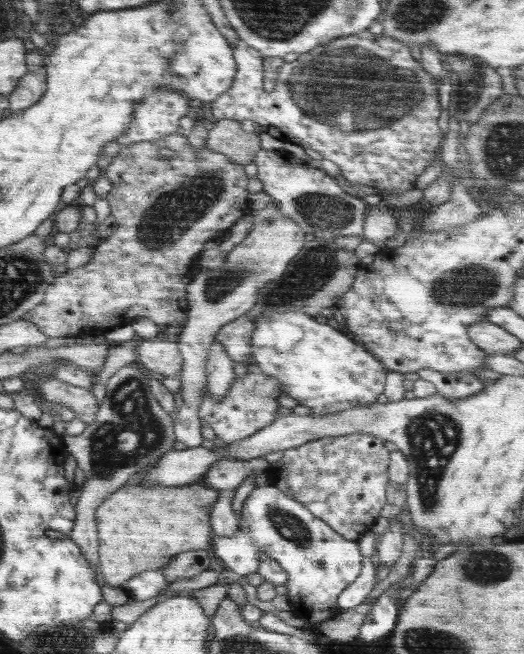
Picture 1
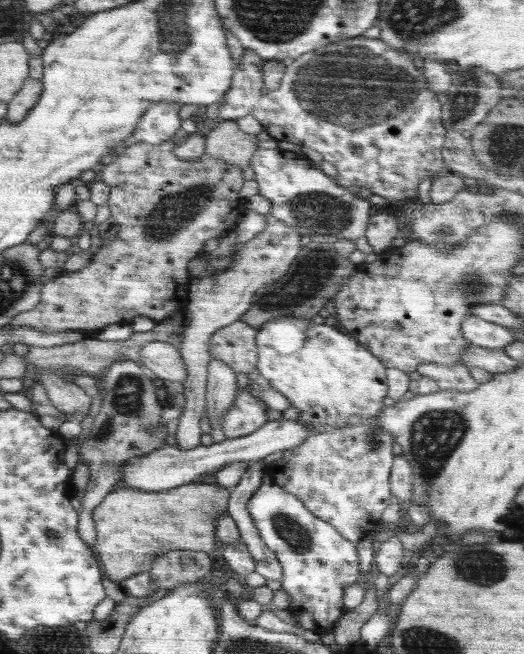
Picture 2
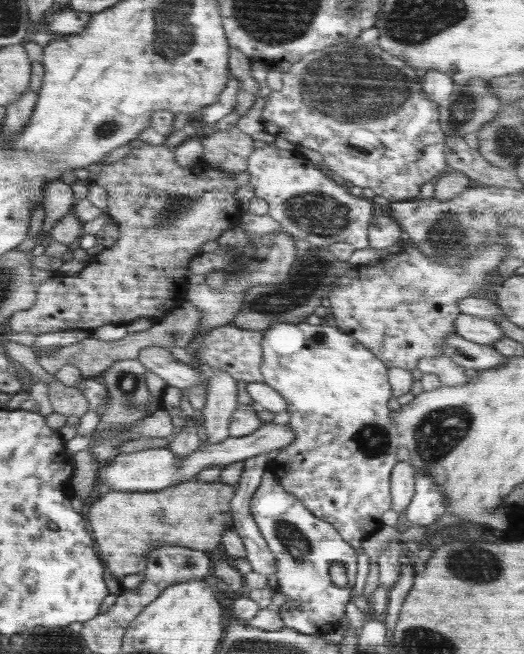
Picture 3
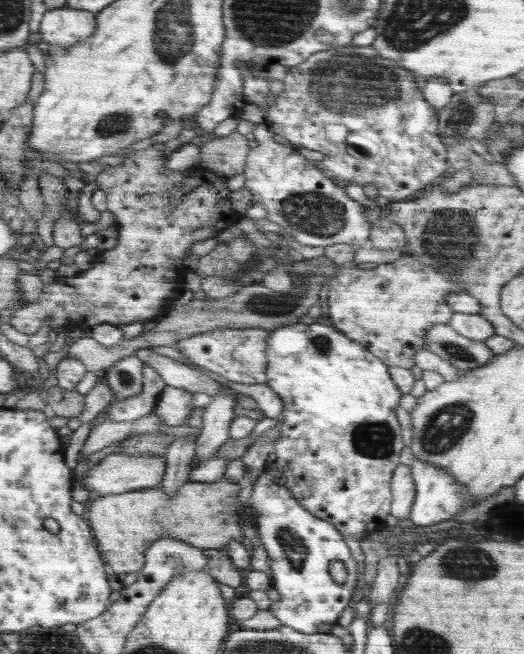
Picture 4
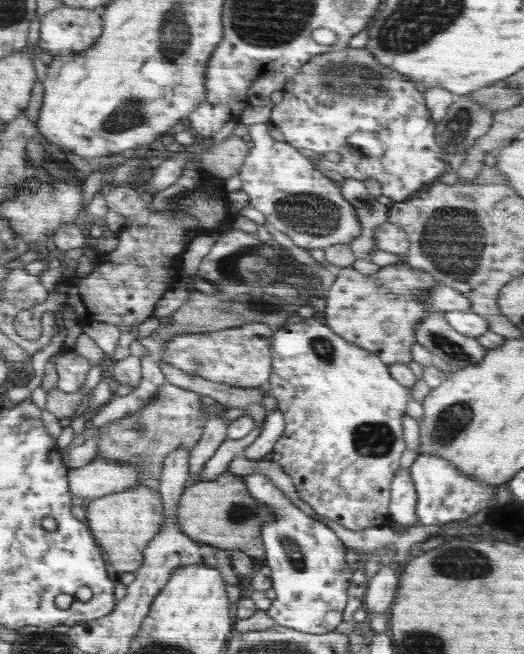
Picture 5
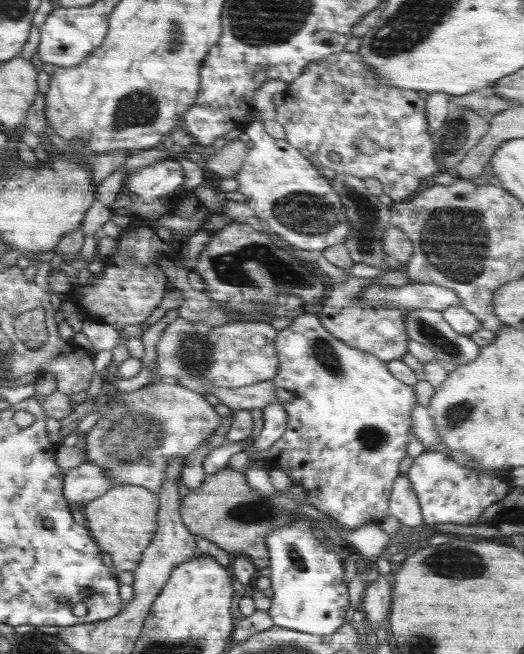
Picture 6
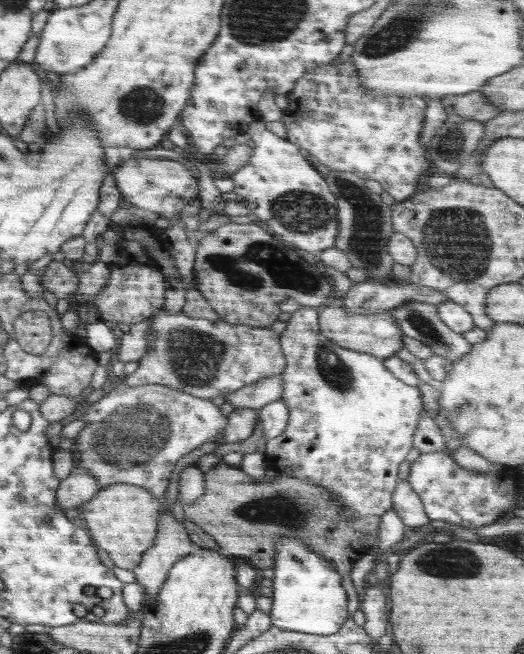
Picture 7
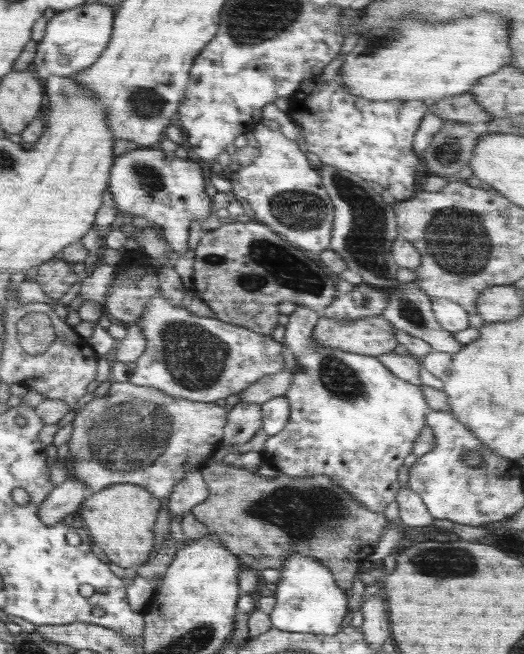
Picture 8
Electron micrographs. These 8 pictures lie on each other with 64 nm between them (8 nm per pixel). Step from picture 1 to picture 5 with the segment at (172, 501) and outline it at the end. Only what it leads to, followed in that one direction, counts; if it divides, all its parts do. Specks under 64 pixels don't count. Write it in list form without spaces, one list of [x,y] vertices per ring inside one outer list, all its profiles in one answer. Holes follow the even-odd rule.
[[[226,472],[218,475],[215,480],[200,480],[186,487],[181,493],[175,518],[177,518],[181,532],[187,538],[193,539],[198,545],[210,545],[232,551],[234,549],[242,550],[244,554],[254,560],[254,563],[263,566],[266,563],[266,552],[261,540],[261,527],[266,522],[273,522],[273,516],[275,515],[267,507],[250,497],[249,490],[242,477]],[[134,486],[101,498],[92,499],[83,507],[83,517],[89,523],[94,538],[105,550],[115,574],[134,573],[143,564],[143,552],[150,540],[161,532],[165,520],[162,498],[156,488]]]

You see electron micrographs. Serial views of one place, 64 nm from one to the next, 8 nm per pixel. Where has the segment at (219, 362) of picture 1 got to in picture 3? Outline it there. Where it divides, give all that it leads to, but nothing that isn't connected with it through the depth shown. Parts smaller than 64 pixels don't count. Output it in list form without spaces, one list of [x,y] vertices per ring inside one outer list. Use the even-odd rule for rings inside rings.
[[[212,368],[212,372],[214,374],[209,378],[206,388],[206,404],[201,410],[207,440],[200,445],[216,444],[229,437],[230,417],[239,405],[237,380],[222,369]]]

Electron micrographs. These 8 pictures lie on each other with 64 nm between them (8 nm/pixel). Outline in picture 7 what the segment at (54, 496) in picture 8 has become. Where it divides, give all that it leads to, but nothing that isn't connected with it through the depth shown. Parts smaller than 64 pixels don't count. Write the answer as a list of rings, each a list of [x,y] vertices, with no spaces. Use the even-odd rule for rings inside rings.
[[[76,466],[68,477],[61,480],[57,505],[61,510],[77,514],[79,507],[92,500],[102,489],[88,469]]]

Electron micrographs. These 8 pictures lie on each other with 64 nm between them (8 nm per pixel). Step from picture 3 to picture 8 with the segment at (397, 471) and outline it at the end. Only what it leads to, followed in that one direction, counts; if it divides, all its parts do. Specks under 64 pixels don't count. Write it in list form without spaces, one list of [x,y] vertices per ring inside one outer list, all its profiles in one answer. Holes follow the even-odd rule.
[[[399,487],[395,500],[400,509],[400,518],[405,527],[426,527],[434,523],[420,496],[410,487]]]

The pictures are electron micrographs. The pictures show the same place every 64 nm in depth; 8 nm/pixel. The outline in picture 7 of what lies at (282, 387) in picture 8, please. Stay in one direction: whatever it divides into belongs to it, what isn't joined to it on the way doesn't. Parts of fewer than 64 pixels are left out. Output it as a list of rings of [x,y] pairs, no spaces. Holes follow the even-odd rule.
[[[276,374],[262,378],[258,382],[247,384],[223,397],[235,409],[254,408],[259,410],[263,406],[280,399],[280,395],[282,395],[282,374]]]

